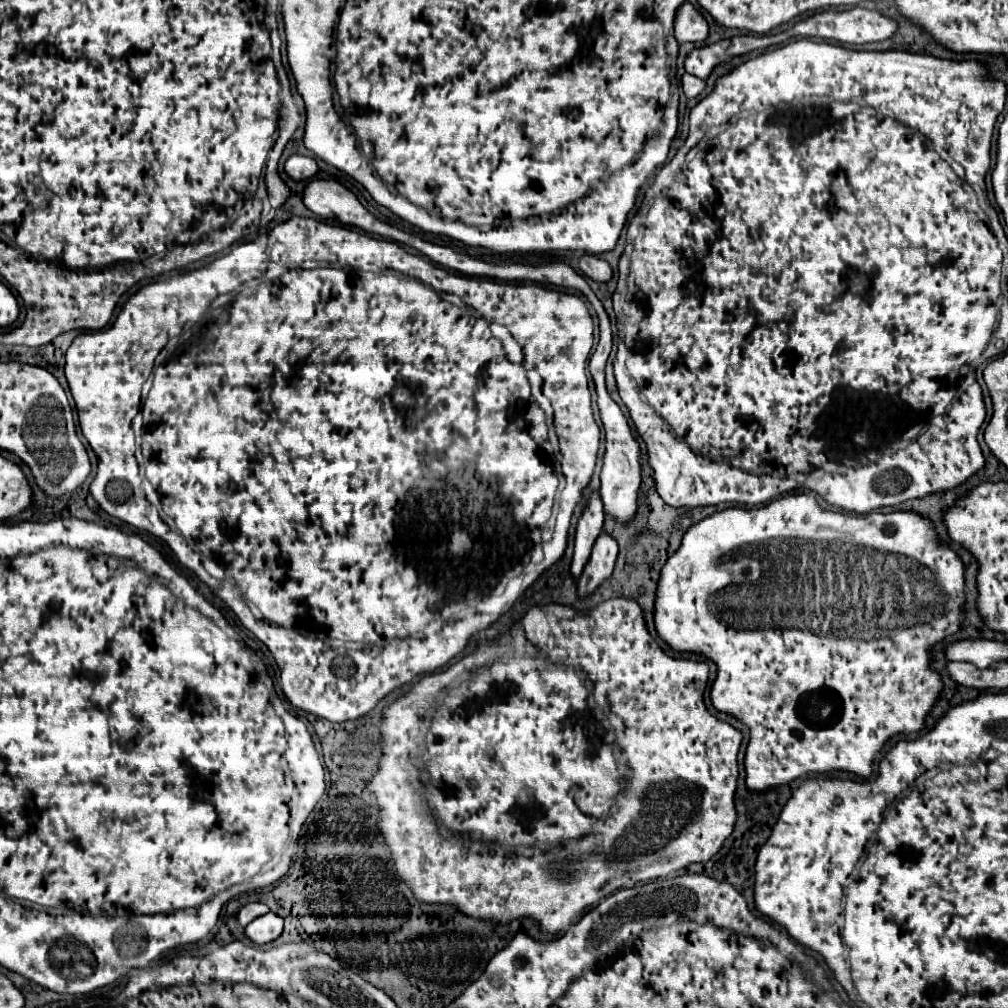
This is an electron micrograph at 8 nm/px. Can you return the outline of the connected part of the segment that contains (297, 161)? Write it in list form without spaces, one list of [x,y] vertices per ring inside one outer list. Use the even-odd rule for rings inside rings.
[[[291,155],[285,161],[285,173],[295,181],[307,181],[317,175],[317,163],[305,155]]]

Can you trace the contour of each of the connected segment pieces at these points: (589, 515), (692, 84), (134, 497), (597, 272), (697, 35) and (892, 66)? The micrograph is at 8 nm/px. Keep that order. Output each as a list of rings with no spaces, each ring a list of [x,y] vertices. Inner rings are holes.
[[[593,493],[591,499],[589,499],[587,509],[583,511],[583,515],[579,519],[577,531],[575,531],[575,555],[573,555],[571,569],[569,569],[571,577],[575,581],[581,577],[583,567],[587,565],[587,559],[591,555],[591,547],[593,547],[595,539],[601,533],[603,519],[605,519],[605,513],[603,513],[603,505],[601,505],[601,499],[599,499],[599,493]]]
[[[689,73],[683,75],[683,91],[685,91],[685,95],[689,99],[695,99],[703,89],[705,89],[705,81],[703,79],[699,79],[695,75],[689,75]]]
[[[291,217],[291,219],[289,219],[289,221],[285,221],[285,223],[279,223],[279,225],[275,225],[275,227],[273,227],[273,229],[269,229],[269,231],[267,231],[267,233],[265,233],[265,235],[259,235],[259,237],[255,237],[255,239],[251,239],[251,241],[245,241],[245,243],[239,243],[239,245],[235,245],[235,247],[233,247],[233,249],[231,249],[231,251],[229,251],[229,253],[225,253],[225,255],[221,255],[221,257],[217,257],[217,259],[213,259],[213,261],[211,261],[211,263],[207,263],[207,265],[201,265],[201,267],[195,267],[195,269],[189,269],[189,271],[175,271],[175,273],[171,273],[171,275],[167,275],[167,277],[165,277],[165,279],[159,279],[159,281],[153,281],[153,283],[147,283],[147,285],[143,285],[143,287],[141,287],[141,289],[137,289],[137,291],[135,291],[135,293],[133,293],[133,295],[131,295],[131,297],[129,297],[129,299],[127,299],[127,303],[125,303],[125,305],[123,305],[123,307],[121,307],[121,311],[119,311],[119,315],[117,315],[117,319],[115,319],[115,323],[113,323],[113,325],[111,325],[111,327],[109,327],[109,329],[103,329],[103,331],[93,331],[93,333],[81,333],[81,335],[77,335],[77,337],[75,337],[75,341],[73,341],[73,343],[71,343],[71,347],[69,347],[69,351],[67,351],[67,355],[65,355],[65,359],[67,359],[67,361],[65,361],[65,375],[67,375],[67,381],[69,381],[69,389],[71,389],[71,395],[73,395],[73,399],[75,399],[75,407],[77,407],[77,413],[79,413],[79,425],[81,425],[81,431],[83,431],[83,435],[85,435],[85,439],[87,439],[87,443],[89,443],[89,445],[91,445],[91,449],[93,449],[93,451],[95,451],[95,455],[97,455],[97,459],[99,459],[99,469],[97,469],[97,477],[95,477],[95,481],[93,481],[93,483],[91,483],[91,487],[89,487],[89,489],[91,489],[91,495],[93,495],[93,497],[95,497],[95,501],[97,501],[97,503],[99,503],[99,507],[101,507],[101,509],[103,509],[103,511],[107,511],[107,513],[109,513],[109,515],[113,515],[113,517],[117,517],[117,519],[121,519],[121,521],[125,521],[125,523],[129,523],[129,525],[133,525],[133,527],[137,527],[137,529],[141,529],[141,531],[147,531],[147,533],[151,533],[151,535],[155,535],[155,537],[161,537],[161,539],[163,539],[163,541],[165,541],[165,543],[167,543],[167,545],[169,545],[169,547],[171,547],[171,549],[173,549],[173,553],[175,553],[175,555],[177,555],[177,559],[179,559],[179,563],[181,563],[181,565],[183,565],[183,567],[187,567],[187,569],[191,569],[191,571],[193,571],[193,573],[195,573],[195,575],[197,575],[197,577],[199,577],[199,579],[201,579],[201,581],[205,581],[205,583],[207,583],[207,585],[209,585],[209,589],[210,589],[210,590],[211,590],[211,592],[213,592],[213,593],[215,593],[215,594],[214,594],[214,595],[216,595],[216,596],[217,596],[217,597],[219,597],[219,598],[220,598],[220,599],[221,599],[221,600],[222,600],[222,601],[223,601],[223,602],[224,602],[224,603],[225,603],[225,604],[226,604],[226,605],[227,605],[227,606],[228,606],[228,607],[231,607],[231,609],[233,609],[233,613],[235,613],[235,615],[237,615],[237,617],[239,617],[239,621],[241,621],[241,623],[243,623],[243,625],[245,625],[245,627],[247,627],[247,629],[249,629],[249,631],[253,631],[253,633],[255,633],[255,635],[257,635],[257,637],[259,637],[259,639],[261,639],[261,641],[263,641],[263,643],[265,643],[265,645],[267,645],[267,647],[269,647],[269,651],[271,651],[271,655],[273,655],[273,657],[275,657],[275,661],[277,661],[277,665],[279,665],[279,671],[281,671],[281,687],[283,687],[283,693],[285,693],[285,695],[287,695],[287,699],[289,699],[289,701],[291,701],[291,703],[293,703],[293,705],[295,705],[295,707],[297,707],[297,709],[303,709],[303,711],[307,711],[307,713],[313,713],[313,715],[319,715],[319,717],[325,717],[325,719],[329,719],[329,721],[335,721],[335,723],[341,723],[341,721],[351,721],[351,719],[359,719],[359,717],[363,717],[363,715],[367,715],[367,713],[369,713],[369,711],[371,711],[371,709],[373,709],[373,707],[375,707],[375,705],[377,705],[377,703],[379,703],[379,701],[381,701],[381,699],[385,699],[385,697],[387,697],[387,695],[389,695],[389,693],[391,693],[391,691],[395,691],[395,689],[399,689],[399,687],[403,687],[403,685],[405,685],[405,683],[409,683],[409,681],[411,681],[411,679],[413,679],[413,677],[417,677],[417,675],[421,675],[421,673],[429,673],[429,671],[435,671],[435,669],[439,669],[439,667],[443,667],[443,665],[445,665],[445,663],[447,663],[447,661],[449,661],[449,659],[453,659],[453,657],[455,657],[455,655],[457,655],[457,653],[461,653],[461,651],[463,651],[463,649],[465,649],[465,645],[467,645],[467,639],[469,639],[469,637],[471,637],[471,635],[475,635],[475,633],[477,633],[477,631],[481,631],[481,630],[483,630],[483,629],[485,629],[485,628],[487,628],[487,627],[488,627],[488,626],[490,626],[490,625],[491,625],[491,624],[492,624],[492,623],[494,623],[494,622],[495,622],[495,621],[497,621],[497,620],[498,620],[498,619],[499,619],[499,617],[500,617],[500,616],[501,616],[501,615],[503,615],[503,614],[505,614],[505,613],[507,613],[507,612],[508,612],[508,611],[509,611],[509,610],[510,610],[510,609],[511,609],[511,608],[512,608],[512,606],[513,606],[513,604],[514,604],[514,603],[515,603],[515,602],[516,602],[516,601],[517,601],[517,600],[518,600],[518,599],[519,599],[519,598],[520,598],[520,597],[521,597],[521,596],[522,596],[522,595],[523,595],[523,594],[524,594],[524,593],[525,593],[525,591],[526,591],[526,590],[527,590],[527,589],[528,589],[528,588],[529,588],[529,587],[530,587],[530,586],[531,586],[531,585],[532,585],[532,584],[533,584],[533,583],[534,583],[534,582],[535,582],[535,581],[536,581],[536,580],[537,580],[537,579],[538,579],[538,578],[539,578],[539,577],[540,577],[540,576],[539,576],[539,575],[541,575],[541,573],[543,573],[543,571],[545,571],[545,569],[547,569],[547,565],[549,565],[549,567],[551,567],[551,565],[553,565],[553,563],[557,563],[557,561],[559,561],[559,559],[561,559],[561,555],[563,555],[563,553],[565,553],[565,547],[567,547],[567,537],[569,537],[569,525],[571,525],[571,515],[573,515],[573,511],[575,511],[575,507],[577,507],[577,503],[579,503],[579,501],[581,501],[581,495],[583,495],[583,489],[585,489],[585,487],[587,487],[587,485],[589,485],[589,481],[591,481],[591,475],[593,475],[593,471],[595,471],[595,461],[597,461],[597,453],[599,453],[599,439],[601,439],[601,431],[599,431],[599,425],[597,425],[597,423],[595,423],[595,419],[593,419],[593,409],[591,409],[591,393],[589,393],[589,381],[587,381],[587,363],[589,363],[589,353],[591,353],[591,347],[593,347],[593,319],[591,319],[591,315],[589,315],[589,311],[587,311],[587,307],[585,307],[585,303],[583,303],[583,299],[581,299],[581,297],[577,297],[577,295],[571,295],[571,293],[561,293],[561,291],[555,291],[555,289],[547,289],[547,287],[541,287],[541,285],[513,285],[513,283],[497,283],[497,281],[493,281],[493,285],[497,285],[497,287],[499,287],[499,289],[497,289],[497,291],[495,291],[495,289],[485,289],[485,285],[487,285],[487,283],[485,283],[485,281],[489,281],[489,279],[477,279],[477,277],[465,277],[465,275],[459,275],[459,273],[453,273],[453,271],[445,271],[445,269],[443,269],[443,267],[439,267],[439,265],[433,265],[433,263],[431,263],[431,261],[425,261],[425,259],[421,259],[421,257],[419,257],[419,255],[411,255],[411,253],[407,253],[407,251],[406,251],[406,250],[405,250],[405,249],[404,249],[404,248],[403,248],[403,247],[399,247],[399,245],[398,245],[398,244],[397,244],[397,243],[393,243],[393,241],[387,241],[387,239],[375,239],[375,237],[369,237],[369,235],[365,235],[365,233],[357,233],[357,231],[351,231],[351,229],[349,229],[349,227],[339,227],[339,225],[329,225],[329,223],[323,223],[323,221],[317,221],[317,219],[311,219],[311,217]],[[267,270],[285,270],[285,273],[283,273],[283,275],[281,275],[281,277],[277,277],[277,279],[271,279],[271,281],[269,281],[269,279],[267,279],[267,281],[263,281],[263,285],[256,285],[256,283],[252,283],[252,280],[251,280],[251,279],[257,279],[257,277],[263,277],[263,273],[265,273],[265,271],[267,271]],[[435,291],[439,291],[439,293],[455,293],[455,295],[459,295],[459,297],[463,297],[463,301],[465,301],[465,307],[466,307],[466,308],[467,308],[467,309],[470,309],[470,310],[472,310],[472,311],[469,311],[469,312],[467,312],[467,309],[465,309],[465,307],[461,307],[461,306],[458,306],[458,307],[457,307],[457,305],[459,305],[459,297],[455,297],[455,295],[447,295],[447,299],[449,299],[449,301],[451,301],[451,303],[455,303],[455,305],[454,305],[454,304],[452,304],[452,305],[451,305],[451,303],[449,303],[449,301],[445,301],[445,299],[443,299],[443,297],[441,297],[441,295],[439,295],[439,293],[435,293]],[[209,305],[211,305],[211,306],[210,306],[210,312],[212,312],[212,311],[213,311],[213,310],[215,310],[215,311],[213,311],[213,313],[211,313],[211,319],[205,319],[205,321],[200,321],[200,317],[201,317],[201,315],[203,315],[203,313],[205,313],[205,311],[207,311],[207,309],[209,309]],[[171,337],[172,337],[172,338],[179,338],[179,345],[177,345],[177,347],[175,347],[175,351],[173,351],[173,353],[171,353],[171,355],[169,355],[169,359],[167,359],[167,361],[165,361],[165,363],[163,363],[163,365],[159,365],[159,367],[156,367],[156,366],[155,366],[155,365],[154,365],[154,368],[153,368],[153,370],[152,370],[152,373],[151,373],[151,361],[155,361],[155,359],[156,359],[156,357],[157,357],[157,355],[158,355],[158,354],[159,354],[159,353],[160,353],[160,352],[161,352],[161,351],[162,351],[162,349],[163,349],[163,348],[164,348],[164,347],[165,347],[165,345],[167,345],[167,341],[169,341],[169,339],[172,339],[172,338],[171,338]],[[523,353],[525,353],[525,367],[527,367],[527,369],[535,369],[535,371],[537,371],[537,373],[539,373],[539,375],[541,375],[541,377],[543,377],[543,393],[545,393],[545,395],[547,395],[547,397],[549,397],[549,399],[551,399],[551,403],[549,403],[549,399],[547,399],[547,397],[543,397],[543,393],[541,393],[541,379],[539,379],[539,377],[529,377],[529,381],[527,381],[527,377],[525,377],[525,369],[523,369],[523,363],[517,363],[517,361],[523,361]],[[149,373],[151,373],[151,374],[150,374],[150,376],[151,376],[151,375],[153,375],[153,376],[154,376],[154,379],[153,379],[153,384],[152,384],[152,387],[151,387],[151,389],[150,389],[150,391],[149,391],[149,395],[147,395],[147,399],[142,399],[142,396],[141,396],[141,387],[143,387],[143,383],[145,383],[145,381],[147,381],[147,377],[150,377],[150,376],[149,376]],[[531,391],[533,391],[533,395],[535,395],[535,397],[537,397],[537,401],[539,401],[539,403],[541,403],[541,405],[543,405],[543,407],[545,407],[545,411],[547,411],[547,417],[549,417],[549,419],[551,419],[551,413],[553,413],[553,409],[555,409],[555,415],[553,415],[553,421],[555,421],[555,429],[557,429],[557,437],[559,437],[559,443],[558,443],[558,444],[551,444],[551,441],[549,441],[549,429],[547,429],[547,423],[545,423],[545,413],[543,413],[543,409],[541,409],[541,407],[539,407],[539,405],[537,405],[537,401],[535,401],[535,399],[533,399],[533,397],[531,397]],[[556,505],[558,505],[558,507],[557,507],[557,508],[556,508],[556,509],[557,509],[557,510],[558,510],[558,508],[559,508],[559,513],[557,513],[557,523],[555,523],[555,531],[553,531],[553,539],[551,539],[551,541],[549,541],[549,543],[543,543],[543,553],[545,553],[545,557],[543,557],[543,561],[541,561],[541,563],[537,563],[537,564],[535,564],[535,563],[532,563],[532,562],[529,562],[529,561],[531,561],[531,551],[533,551],[533,547],[535,547],[535,545],[539,545],[539,543],[541,543],[541,531],[543,531],[543,527],[545,527],[545,523],[547,523],[547,521],[549,521],[549,517],[551,517],[551,507],[553,507],[553,509],[554,509],[554,507],[555,507],[555,506],[556,506]],[[199,553],[203,553],[203,555],[207,555],[207,557],[211,557],[211,559],[213,559],[213,561],[217,561],[217,563],[219,563],[219,565],[221,565],[221,567],[223,567],[223,569],[225,569],[225,575],[227,575],[227,577],[231,577],[231,579],[233,579],[233,581],[227,581],[227,579],[215,579],[215,577],[209,577],[209,573],[207,573],[207,571],[205,571],[205,569],[203,569],[203,563],[201,563],[201,555],[199,555]],[[485,597],[490,597],[490,598],[487,598],[487,599],[501,599],[501,600],[499,600],[499,601],[501,601],[501,603],[502,603],[502,604],[486,604],[486,602],[485,602],[485,601],[486,601],[486,600],[485,600]]]
[[[583,255],[579,259],[579,267],[587,277],[591,277],[593,281],[599,281],[599,283],[607,283],[613,277],[611,265],[607,261],[595,257],[595,255]]]
[[[685,3],[675,17],[675,37],[679,43],[701,43],[709,35],[709,25],[705,17],[691,5]]]
[[[799,39],[799,41],[793,41],[793,43],[787,43],[787,45],[783,45],[783,47],[777,47],[777,49],[771,49],[771,51],[767,51],[767,53],[763,53],[763,55],[759,55],[759,57],[755,57],[755,59],[751,59],[751,61],[747,61],[747,63],[745,63],[745,65],[739,65],[739,67],[737,67],[737,69],[733,69],[733,71],[731,71],[731,73],[729,73],[729,75],[725,75],[725,77],[723,77],[723,79],[719,79],[719,83],[717,83],[717,87],[715,87],[715,91],[713,91],[713,93],[711,93],[711,95],[707,95],[707,97],[705,97],[705,99],[703,99],[703,101],[701,101],[701,103],[697,103],[697,105],[695,105],[695,109],[693,109],[693,111],[691,111],[691,117],[689,117],[689,121],[691,121],[691,129],[689,129],[689,137],[687,137],[687,141],[685,141],[685,143],[683,143],[683,147],[681,147],[681,149],[679,149],[679,151],[677,151],[677,155],[675,155],[675,159],[673,159],[673,161],[669,161],[669,165],[671,165],[671,185],[667,185],[667,187],[669,187],[669,189],[667,189],[667,187],[665,187],[665,185],[657,185],[657,183],[653,183],[653,187],[651,187],[651,189],[649,189],[649,191],[651,191],[651,195],[653,195],[653,197],[655,197],[655,199],[653,199],[653,203],[651,203],[651,205],[649,205],[649,211],[647,211],[647,219],[645,219],[645,223],[643,223],[643,225],[641,225],[641,227],[639,227],[639,235],[637,235],[637,239],[635,239],[635,243],[633,243],[633,247],[635,247],[635,251],[633,251],[633,255],[631,255],[631,265],[629,265],[629,271],[625,271],[625,273],[621,273],[621,279],[619,279],[619,285],[617,285],[617,289],[615,289],[615,295],[613,295],[613,309],[615,309],[615,315],[617,315],[617,329],[619,329],[619,339],[621,339],[621,341],[619,341],[619,351],[617,351],[617,359],[615,359],[615,379],[617,379],[617,389],[619,389],[619,395],[621,395],[621,399],[623,399],[623,403],[625,403],[625,405],[627,405],[627,409],[629,409],[629,415],[631,415],[631,419],[633,419],[633,423],[635,423],[635,427],[637,427],[637,431],[639,431],[639,435],[641,435],[641,437],[643,437],[643,439],[645,439],[645,443],[647,443],[647,451],[649,451],[649,461],[651,461],[651,467],[653,467],[653,471],[655,471],[655,473],[653,473],[653,479],[655,479],[655,487],[657,487],[657,493],[659,493],[659,495],[661,495],[661,497],[663,497],[663,501],[665,501],[665,503],[667,503],[667,505],[671,505],[671,507],[701,507],[701,505],[719,505],[719,503],[745,503],[745,505],[763,505],[763,503],[767,503],[767,501],[771,501],[771,499],[775,499],[775,497],[779,497],[779,493],[787,493],[787,491],[791,491],[791,489],[799,489],[799,487],[807,487],[807,489],[809,489],[809,491],[815,491],[815,493],[819,493],[819,495],[821,495],[821,497],[823,497],[823,499],[825,499],[825,501],[827,501],[827,503],[831,503],[831,505],[837,505],[837,507],[841,507],[841,509],[845,509],[845,511],[853,511],[853,513],[869,513],[869,511],[875,511],[875,509],[879,509],[879,507],[891,507],[891,505],[897,505],[897,503],[903,503],[903,501],[907,501],[907,499],[915,499],[915,497],[925,497],[925,495],[931,495],[931,493],[939,493],[939,491],[947,491],[947,489],[953,489],[953,487],[957,487],[957,485],[961,485],[961,483],[963,483],[963,481],[967,481],[967,479],[969,479],[969,477],[971,477],[971,475],[973,475],[973,473],[977,473],[977,471],[979,471],[979,469],[981,469],[981,467],[983,467],[983,465],[985,465],[985,459],[983,459],[983,453],[981,453],[981,447],[979,447],[979,443],[977,443],[977,431],[979,431],[979,427],[981,427],[981,425],[983,425],[983,421],[985,421],[985,405],[983,405],[983,397],[981,397],[981,387],[980,387],[980,386],[979,386],[979,385],[973,385],[973,386],[971,386],[971,387],[969,387],[969,389],[967,389],[967,391],[965,391],[965,393],[963,393],[963,395],[961,395],[961,397],[959,397],[959,399],[957,399],[957,401],[955,401],[955,403],[953,403],[953,407],[951,407],[951,411],[949,411],[949,413],[947,413],[947,415],[945,415],[945,411],[947,411],[947,405],[949,405],[949,403],[951,403],[951,401],[953,401],[953,399],[955,399],[955,395],[957,395],[957,389],[959,389],[959,385],[961,385],[961,381],[963,381],[963,379],[965,379],[965,375],[967,375],[967,373],[969,373],[969,369],[971,369],[971,365],[973,365],[973,363],[975,363],[975,361],[977,361],[977,359],[979,359],[979,357],[981,357],[981,353],[983,353],[983,351],[985,351],[985,347],[987,347],[987,341],[989,341],[989,337],[991,337],[991,335],[993,335],[993,327],[995,327],[995,319],[997,319],[997,313],[999,313],[999,309],[997,309],[997,297],[999,297],[999,295],[1001,295],[1001,281],[999,281],[999,279],[1001,279],[1001,249],[999,249],[999,245],[997,245],[997,239],[1001,239],[1001,237],[1007,237],[1007,236],[1006,236],[1006,234],[1005,234],[1005,231],[1003,231],[1003,227],[1001,227],[1001,223],[1000,223],[1000,221],[999,221],[999,217],[998,217],[998,214],[997,214],[997,212],[996,212],[996,211],[995,211],[995,209],[993,209],[993,208],[987,208],[987,209],[986,209],[986,210],[985,210],[985,211],[983,211],[983,209],[981,209],[981,205],[979,205],[979,199],[977,199],[977,195],[975,195],[975,191],[973,191],[973,189],[971,189],[971,185],[975,185],[975,184],[977,184],[977,185],[983,185],[983,181],[985,181],[985,175],[987,175],[987,171],[989,171],[989,167],[991,167],[991,153],[989,153],[989,151],[991,151],[991,137],[993,137],[993,125],[995,125],[995,121],[997,121],[997,115],[999,115],[999,113],[1001,113],[1001,111],[1003,111],[1003,107],[1005,107],[1005,99],[1007,99],[1007,85],[1005,85],[1005,83],[1003,83],[1003,81],[1001,81],[1001,79],[991,79],[991,77],[989,77],[989,67],[987,67],[987,65],[983,65],[983,63],[981,63],[981,61],[949,61],[949,59],[937,59],[937,57],[931,57],[931,55],[915,55],[915,53],[907,53],[907,51],[899,51],[899,50],[896,50],[896,49],[890,49],[890,50],[886,50],[886,51],[853,51],[853,49],[845,49],[845,47],[841,47],[841,45],[831,45],[831,43],[815,43],[815,41],[811,41],[811,39]],[[929,141],[931,141],[931,143],[933,143],[933,145],[935,145],[935,147],[941,147],[941,149],[945,149],[945,147],[949,147],[949,145],[953,145],[953,143],[955,143],[955,149],[947,149],[947,153],[949,153],[949,155],[951,155],[951,157],[953,157],[953,159],[955,159],[955,161],[957,161],[957,153],[961,153],[961,157],[959,157],[959,163],[961,163],[961,165],[963,165],[963,169],[965,169],[965,179],[961,179],[961,177],[957,177],[957,173],[955,173],[955,171],[953,171],[953,169],[951,169],[951,167],[949,167],[949,165],[947,165],[947,163],[945,163],[945,161],[943,161],[943,159],[941,159],[941,157],[939,157],[939,155],[937,155],[937,153],[935,153],[935,151],[933,151],[933,149],[931,149],[931,143],[929,143]],[[687,149],[691,149],[691,159],[693,159],[693,161],[703,161],[703,163],[695,163],[695,165],[693,165],[693,167],[685,167],[685,157],[687,157],[687,153],[689,153],[689,151],[687,151]],[[713,201],[715,201],[715,203],[717,203],[717,201],[719,201],[719,203],[721,203],[721,205],[725,205],[725,207],[735,207],[735,205],[737,205],[737,203],[739,203],[739,213],[735,213],[735,217],[731,217],[731,221],[723,221],[723,209],[719,209],[719,205],[715,205],[715,213],[711,213],[711,217],[707,217],[707,221],[715,221],[715,233],[707,233],[707,237],[703,237],[703,215],[707,215],[707,211],[713,211]],[[937,415],[945,415],[945,421],[947,421],[947,427],[945,427],[945,429],[941,429],[941,427],[935,427],[935,425],[933,425],[933,421],[931,421],[931,419],[933,419],[933,417],[937,417]],[[917,431],[925,431],[925,433],[921,433],[921,435],[919,435],[919,437],[917,437],[917,439],[915,439],[915,441],[911,441],[911,443],[909,443],[909,445],[907,445],[907,447],[903,447],[903,449],[897,449],[897,451],[887,451],[887,453],[885,453],[885,455],[881,455],[881,459],[879,459],[879,461],[875,461],[875,463],[869,463],[869,465],[855,465],[855,461],[863,461],[863,457],[871,457],[871,455],[879,455],[879,453],[881,453],[881,449],[887,449],[887,445],[893,445],[893,441],[907,441],[907,439],[909,439],[909,437],[915,437],[915,435],[917,435]]]

